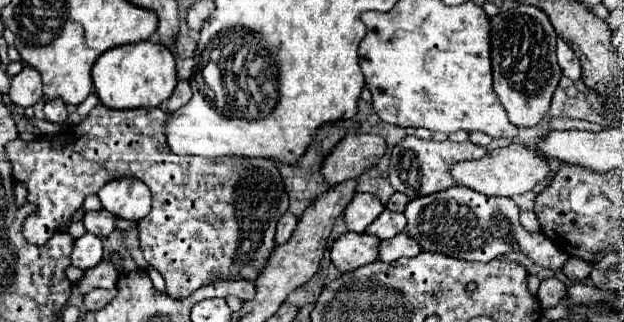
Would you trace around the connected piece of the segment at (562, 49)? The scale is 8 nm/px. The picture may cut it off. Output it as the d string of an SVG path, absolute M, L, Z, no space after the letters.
M565 40L557 42L557 60L563 70L563 76L567 76L571 80L581 80L581 62L577 60L575 52L571 52L571 48Z

